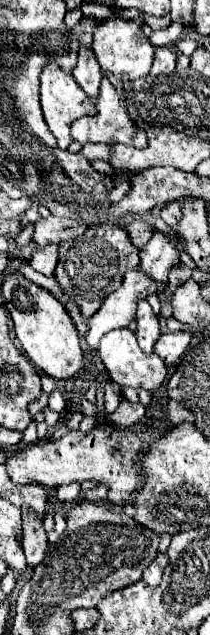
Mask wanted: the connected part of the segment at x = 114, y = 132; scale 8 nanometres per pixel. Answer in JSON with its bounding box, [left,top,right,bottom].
[72,79,146,149]

